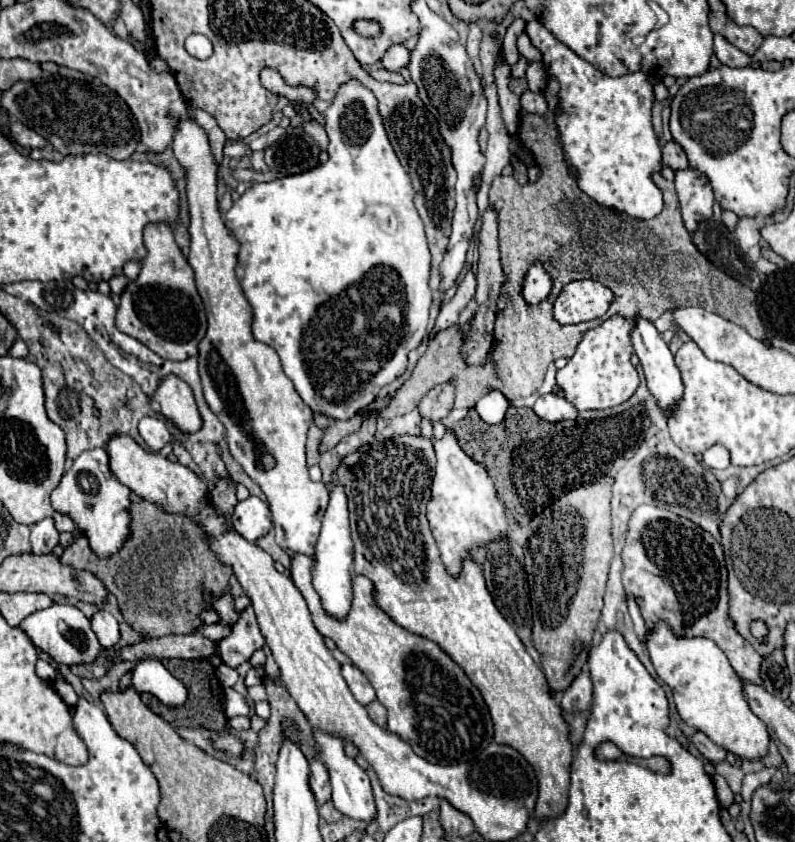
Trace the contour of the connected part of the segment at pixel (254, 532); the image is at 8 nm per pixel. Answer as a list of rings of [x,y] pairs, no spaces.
[[[248,496],[244,502],[236,504],[232,514],[232,526],[242,538],[254,542],[256,538],[264,536],[270,530],[272,526],[270,510],[260,498]]]

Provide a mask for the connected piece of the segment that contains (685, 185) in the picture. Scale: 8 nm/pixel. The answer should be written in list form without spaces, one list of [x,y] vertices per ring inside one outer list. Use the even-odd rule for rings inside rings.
[[[686,168],[676,172],[674,184],[682,208],[684,226],[688,232],[694,232],[700,220],[712,216],[714,194],[710,182],[708,178],[704,178],[704,174],[700,174],[700,170]]]

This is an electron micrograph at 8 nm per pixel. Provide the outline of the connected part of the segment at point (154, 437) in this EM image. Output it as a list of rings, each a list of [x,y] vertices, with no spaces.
[[[144,416],[138,428],[140,428],[140,436],[146,440],[146,444],[152,450],[160,450],[170,440],[168,426],[160,416]]]

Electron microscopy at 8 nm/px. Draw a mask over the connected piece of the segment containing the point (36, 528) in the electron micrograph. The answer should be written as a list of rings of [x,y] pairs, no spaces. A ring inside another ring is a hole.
[[[44,518],[36,524],[32,524],[32,534],[30,534],[30,542],[32,542],[32,552],[34,554],[48,554],[52,552],[52,548],[58,544],[58,530],[52,522],[52,518]]]

